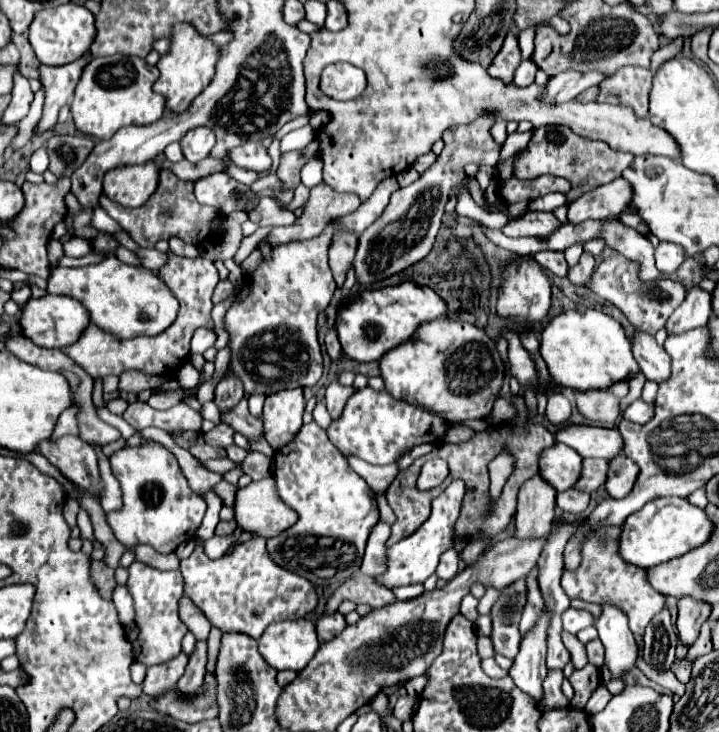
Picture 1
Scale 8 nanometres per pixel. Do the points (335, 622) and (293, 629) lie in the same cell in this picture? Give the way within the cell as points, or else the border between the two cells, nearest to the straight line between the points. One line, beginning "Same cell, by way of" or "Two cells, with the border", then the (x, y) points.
Two cells, with the border (315, 620), (317, 636), (319, 637), (320, 643)

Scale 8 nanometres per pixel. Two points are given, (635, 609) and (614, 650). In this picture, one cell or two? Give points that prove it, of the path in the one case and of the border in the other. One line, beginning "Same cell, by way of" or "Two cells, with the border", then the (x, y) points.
Two cells, with the border (600, 605), (602, 603), (611, 603), (612, 605), (619, 606), (619, 608), (623, 610), (623, 612), (628, 616), (628, 623), (631, 632), (639, 639)

